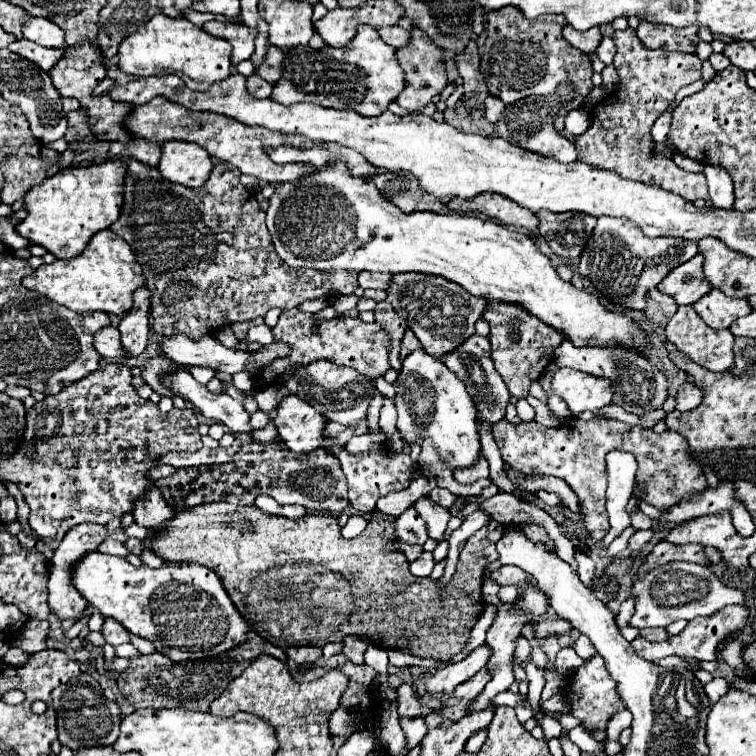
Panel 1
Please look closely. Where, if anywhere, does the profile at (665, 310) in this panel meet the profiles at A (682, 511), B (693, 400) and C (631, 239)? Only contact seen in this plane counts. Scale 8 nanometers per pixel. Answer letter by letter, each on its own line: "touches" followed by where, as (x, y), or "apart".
A: apart
B: apart
C: touches (646, 298)

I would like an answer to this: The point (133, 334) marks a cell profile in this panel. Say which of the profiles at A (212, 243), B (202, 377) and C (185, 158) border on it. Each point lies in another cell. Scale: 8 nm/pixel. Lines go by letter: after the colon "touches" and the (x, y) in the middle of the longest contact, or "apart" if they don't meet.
A: touches (150, 298)
B: apart
C: apart

